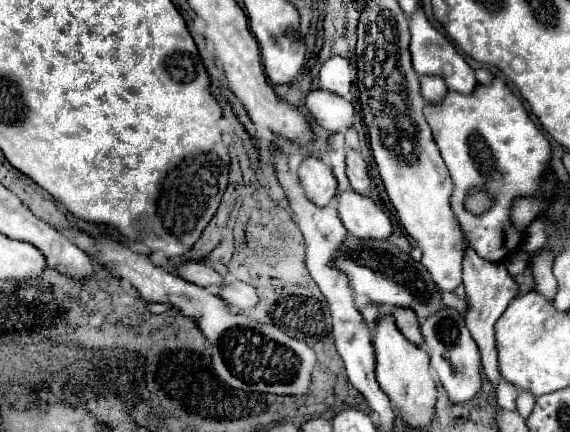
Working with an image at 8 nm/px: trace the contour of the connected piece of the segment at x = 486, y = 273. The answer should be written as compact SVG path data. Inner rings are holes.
M470 247L464 251L464 261L462 261L462 271L464 271L464 287L466 287L466 299L468 299L468 313L466 313L466 325L470 335L474 337L480 355L482 355L482 369L488 377L488 381L496 387L502 381L500 369L498 369L498 349L496 349L496 339L494 339L494 323L498 321L500 313L508 307L508 303L518 295L518 285L510 277L504 265L500 263L490 263L482 257L478 257Z

